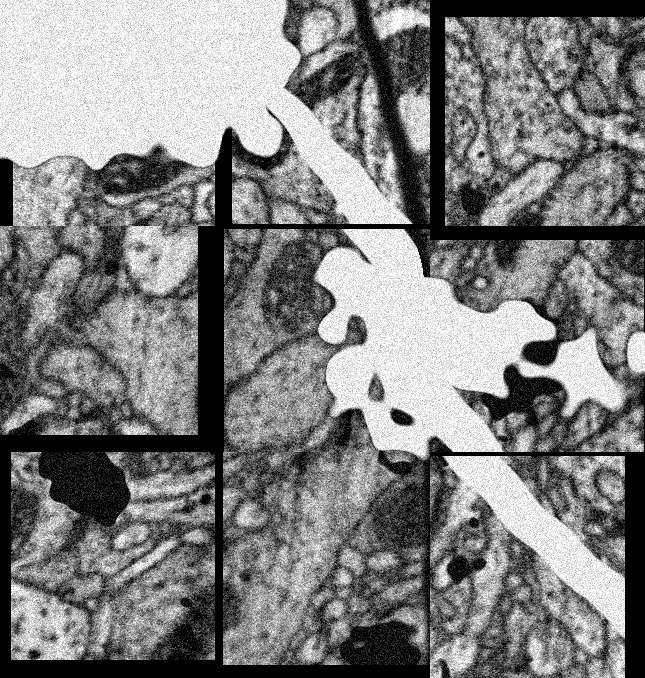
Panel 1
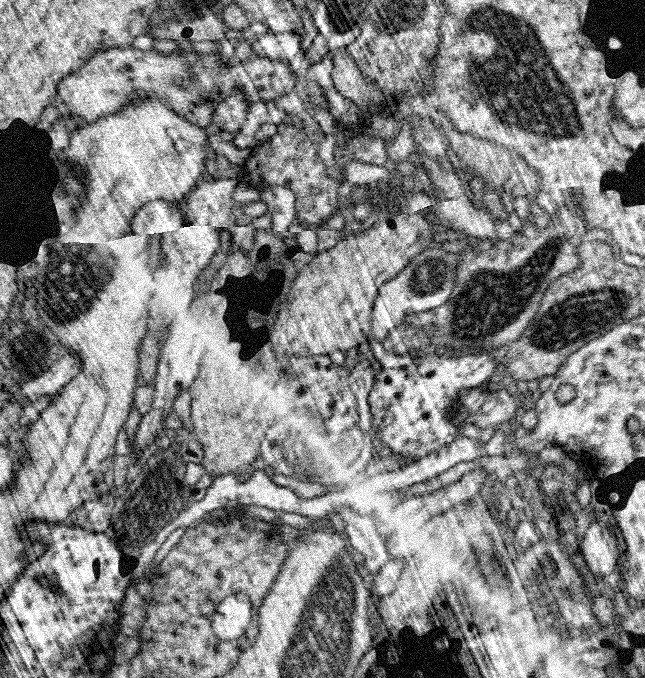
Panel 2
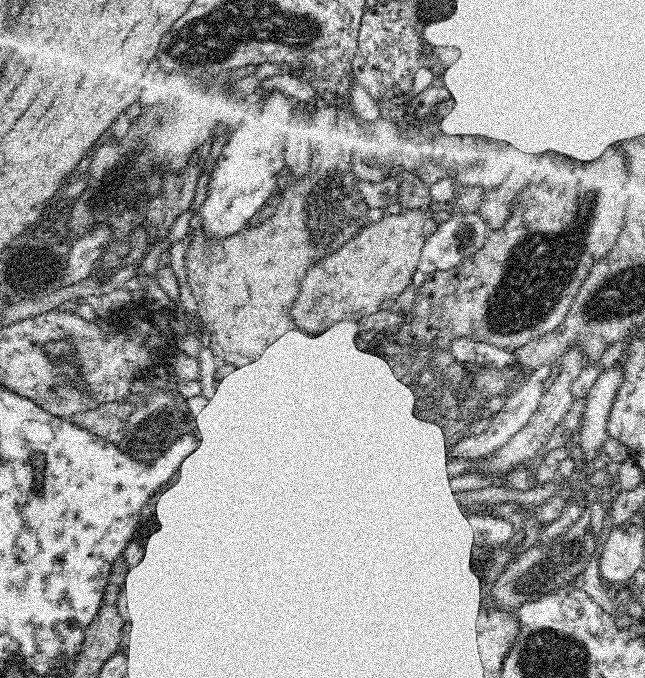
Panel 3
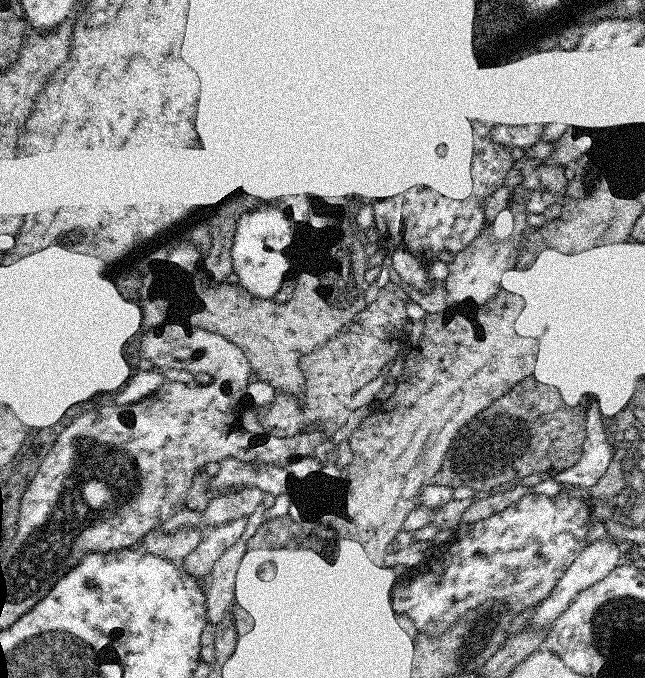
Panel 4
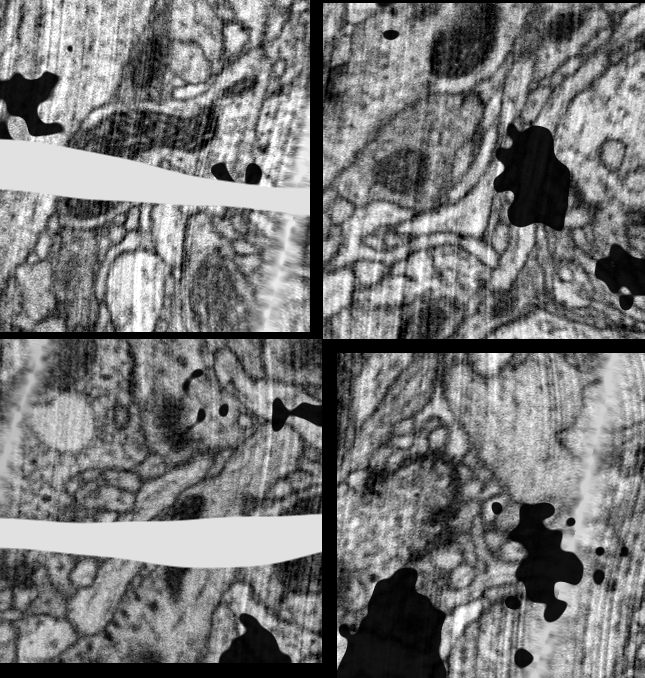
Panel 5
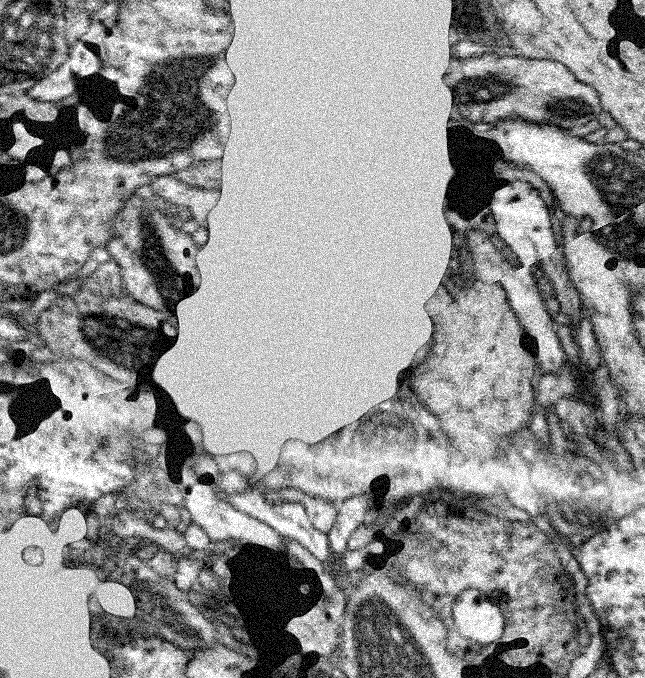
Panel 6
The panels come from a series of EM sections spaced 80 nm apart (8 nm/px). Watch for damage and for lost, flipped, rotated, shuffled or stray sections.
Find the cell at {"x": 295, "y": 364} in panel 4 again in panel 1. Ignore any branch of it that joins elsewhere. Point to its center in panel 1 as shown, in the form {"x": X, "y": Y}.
{"x": 167, "y": 348}

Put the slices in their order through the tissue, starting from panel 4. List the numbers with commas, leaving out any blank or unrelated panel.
4, 1, 5, 3, 6, 2

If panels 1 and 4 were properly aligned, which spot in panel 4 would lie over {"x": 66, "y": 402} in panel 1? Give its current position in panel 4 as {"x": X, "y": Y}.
{"x": 184, "y": 371}

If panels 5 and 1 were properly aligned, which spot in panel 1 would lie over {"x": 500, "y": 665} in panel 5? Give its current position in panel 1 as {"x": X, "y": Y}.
{"x": 167, "y": 616}

